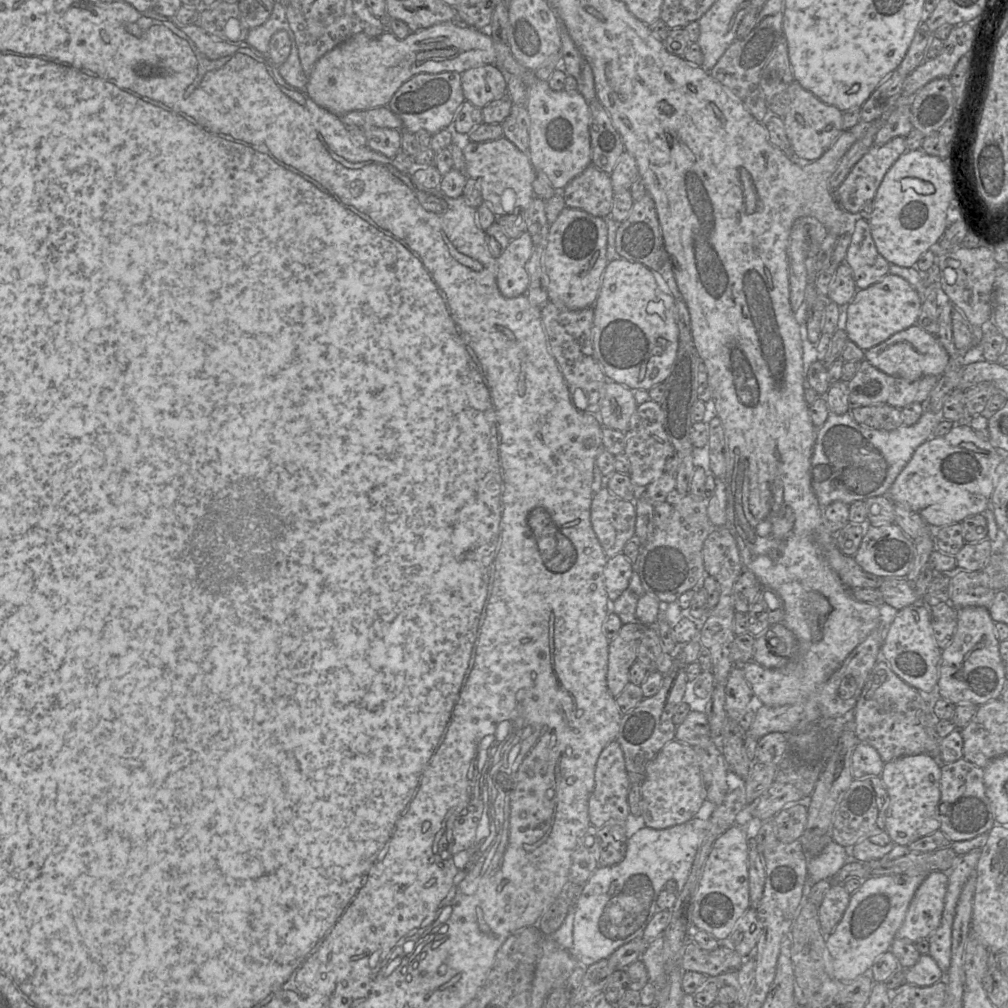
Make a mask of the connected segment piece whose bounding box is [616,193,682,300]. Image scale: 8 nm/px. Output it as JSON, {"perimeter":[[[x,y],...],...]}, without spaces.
{"perimeter":[[[646,193],[639,201],[634,202],[630,214],[620,223],[616,233],[616,251],[619,257],[641,263],[658,273],[666,282],[674,298],[676,300],[682,298],[675,278],[671,257],[665,248],[656,205],[649,193]]]}

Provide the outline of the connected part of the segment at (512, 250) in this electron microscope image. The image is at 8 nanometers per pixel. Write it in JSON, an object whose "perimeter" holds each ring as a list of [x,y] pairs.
{"perimeter":[[[528,231],[511,239],[497,259],[496,281],[500,293],[506,298],[526,295],[529,276],[526,263],[532,254],[533,243]]]}

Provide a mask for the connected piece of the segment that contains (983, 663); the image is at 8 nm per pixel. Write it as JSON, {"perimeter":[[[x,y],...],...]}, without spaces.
{"perimeter":[[[965,607],[957,610],[958,622],[952,642],[942,650],[938,679],[939,697],[954,704],[971,702],[982,705],[998,699],[1007,680],[995,622],[985,607]]]}

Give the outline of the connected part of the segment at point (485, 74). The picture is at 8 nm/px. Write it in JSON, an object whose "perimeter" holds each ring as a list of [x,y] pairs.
{"perimeter":[[[493,64],[470,68],[461,73],[461,85],[465,100],[478,108],[507,93],[507,79]]]}

